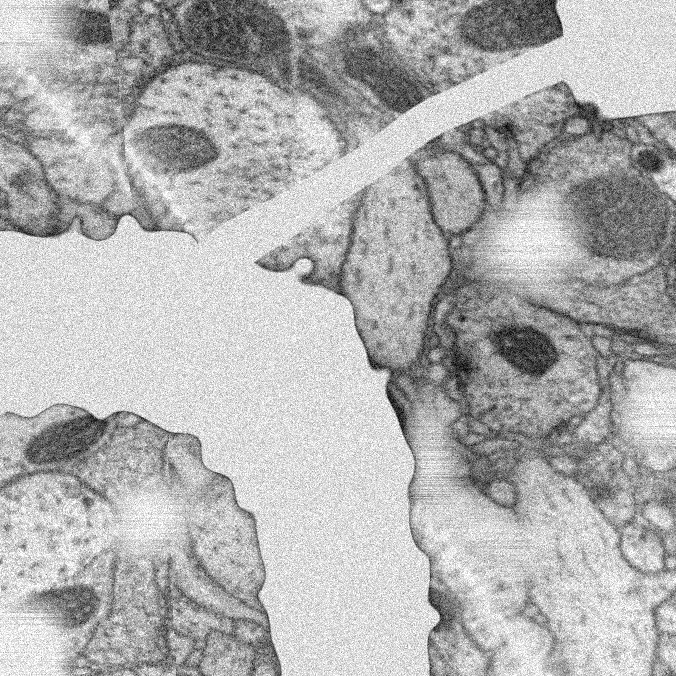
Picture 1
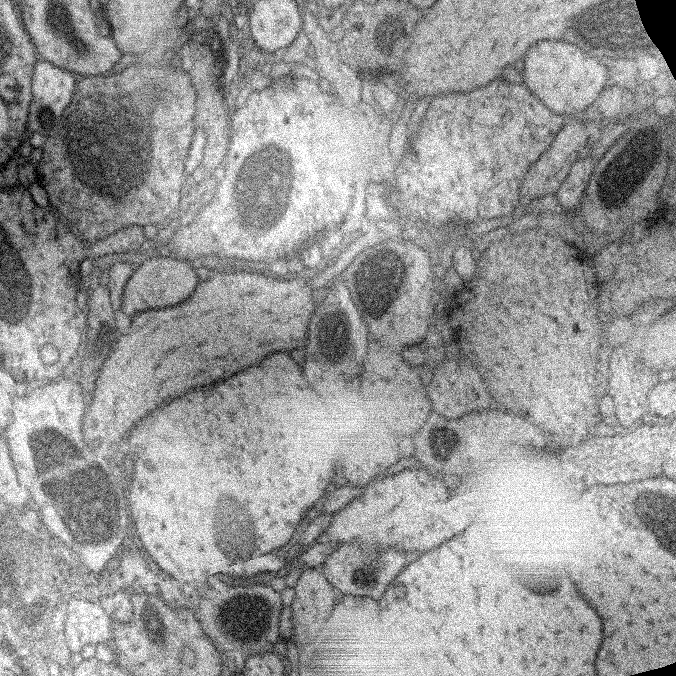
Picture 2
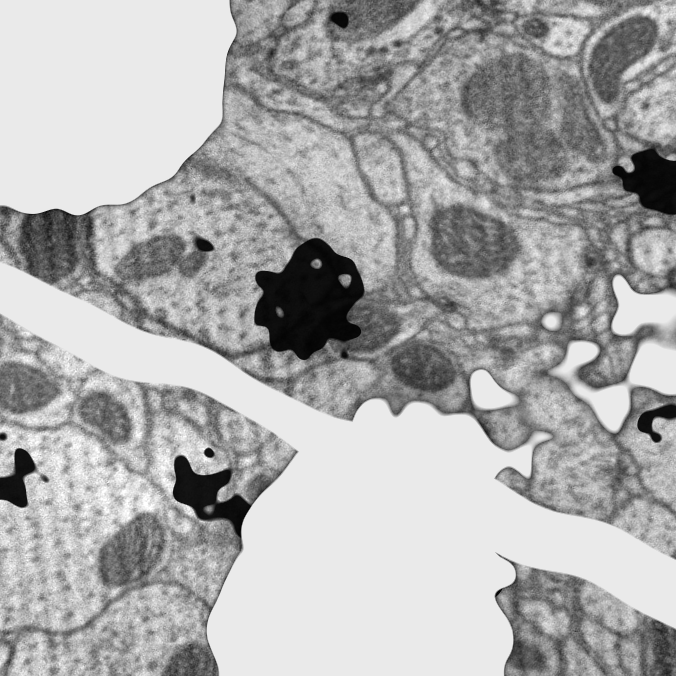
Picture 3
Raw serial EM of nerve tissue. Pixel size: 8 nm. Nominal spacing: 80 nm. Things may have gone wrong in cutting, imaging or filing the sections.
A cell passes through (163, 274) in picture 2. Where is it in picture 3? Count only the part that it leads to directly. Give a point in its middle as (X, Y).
(382, 164)

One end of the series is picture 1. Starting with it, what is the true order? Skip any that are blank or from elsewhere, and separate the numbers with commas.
1, 2, 3

